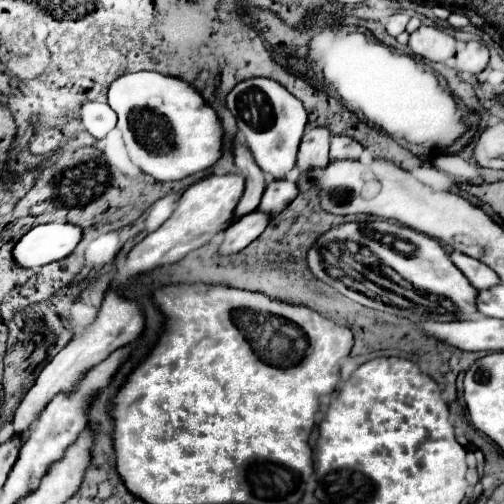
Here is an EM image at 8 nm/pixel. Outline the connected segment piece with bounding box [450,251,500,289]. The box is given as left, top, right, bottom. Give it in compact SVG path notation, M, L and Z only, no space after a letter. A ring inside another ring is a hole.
M456 251L450 255L450 259L460 271L464 271L464 275L470 279L470 283L476 289L490 289L500 283L500 277L478 259L472 259L472 257L468 257L464 253L456 253Z

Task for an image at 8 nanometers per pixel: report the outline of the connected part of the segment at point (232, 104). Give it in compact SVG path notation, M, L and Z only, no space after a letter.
M252 77L240 81L228 93L226 107L236 117L238 131L246 139L246 145L266 179L284 179L296 165L296 153L306 125L306 109L302 101L288 93L288 89L284 89L278 81Z

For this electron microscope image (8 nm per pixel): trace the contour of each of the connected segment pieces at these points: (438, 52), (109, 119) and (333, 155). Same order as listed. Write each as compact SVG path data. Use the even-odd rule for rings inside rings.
M420 25L410 35L408 47L428 61L446 61L456 53L456 39L432 25Z
M84 101L78 109L78 115L84 129L92 133L96 139L106 137L106 133L116 127L116 113L106 103Z
M334 135L332 137L332 147L330 147L330 159L358 159L362 153L362 145L354 141L352 137L346 135Z

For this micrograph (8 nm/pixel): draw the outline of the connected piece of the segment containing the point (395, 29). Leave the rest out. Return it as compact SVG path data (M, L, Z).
M396 13L396 15L392 15L392 17L386 21L386 31L388 31L388 35L398 37L398 35L406 29L408 19L410 19L410 17L408 17L406 13Z

